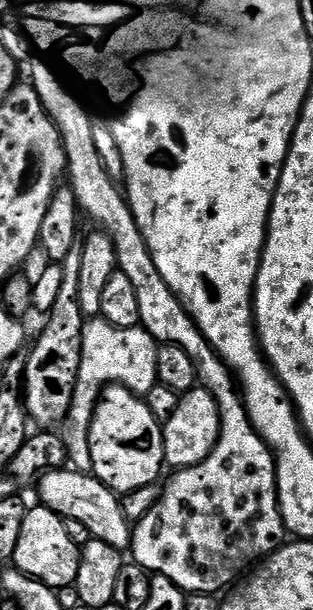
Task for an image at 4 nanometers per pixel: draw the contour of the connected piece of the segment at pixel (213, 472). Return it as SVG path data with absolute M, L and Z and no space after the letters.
M31 18L22 23L22 30L28 37L31 50L35 52L30 59L30 64L32 63L30 82L41 105L44 106L45 113L64 142L64 152L68 158L66 175L69 180L72 178L70 190L74 193L79 210L83 214L85 211L100 226L97 228L110 237L116 250L116 266L123 275L130 277L134 293L138 296L140 326L149 331L157 344L180 346L189 354L196 366L199 386L212 393L220 410L220 436L210 457L206 457L206 461L193 467L182 467L171 472L172 480L165 485L160 500L141 517L140 524L135 524L130 555L136 565L144 567L152 575L161 575L174 581L174 585L178 585L185 593L220 593L223 587L231 588L245 572L255 568L285 542L286 528L280 512L280 497L276 492L276 457L264 438L254 429L232 370L224 364L218 352L196 328L191 313L182 305L182 301L170 289L170 285L162 281L162 273L158 273L158 265L154 265L154 257L138 229L125 192L112 180L110 173L106 173L98 157L98 149L94 145L93 116L88 116L83 101L76 96L76 87L72 84L73 76L64 60L50 50L53 46L52 38L48 36L46 29L42 29L39 18Z

